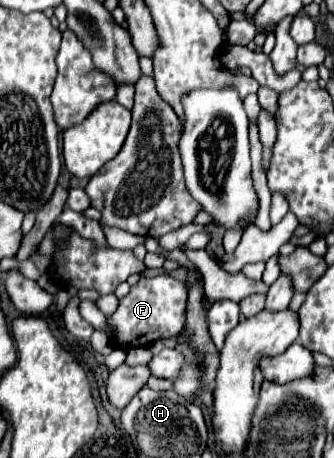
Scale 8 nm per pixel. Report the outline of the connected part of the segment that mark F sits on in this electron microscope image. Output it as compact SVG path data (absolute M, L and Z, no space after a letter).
M159 274L153 278L141 276L137 284L131 286L129 294L121 298L119 308L113 316L109 316L109 326L113 330L115 342L119 348L137 348L157 342L159 338L175 338L185 322L185 304L187 304L187 290L185 284L167 276Z

